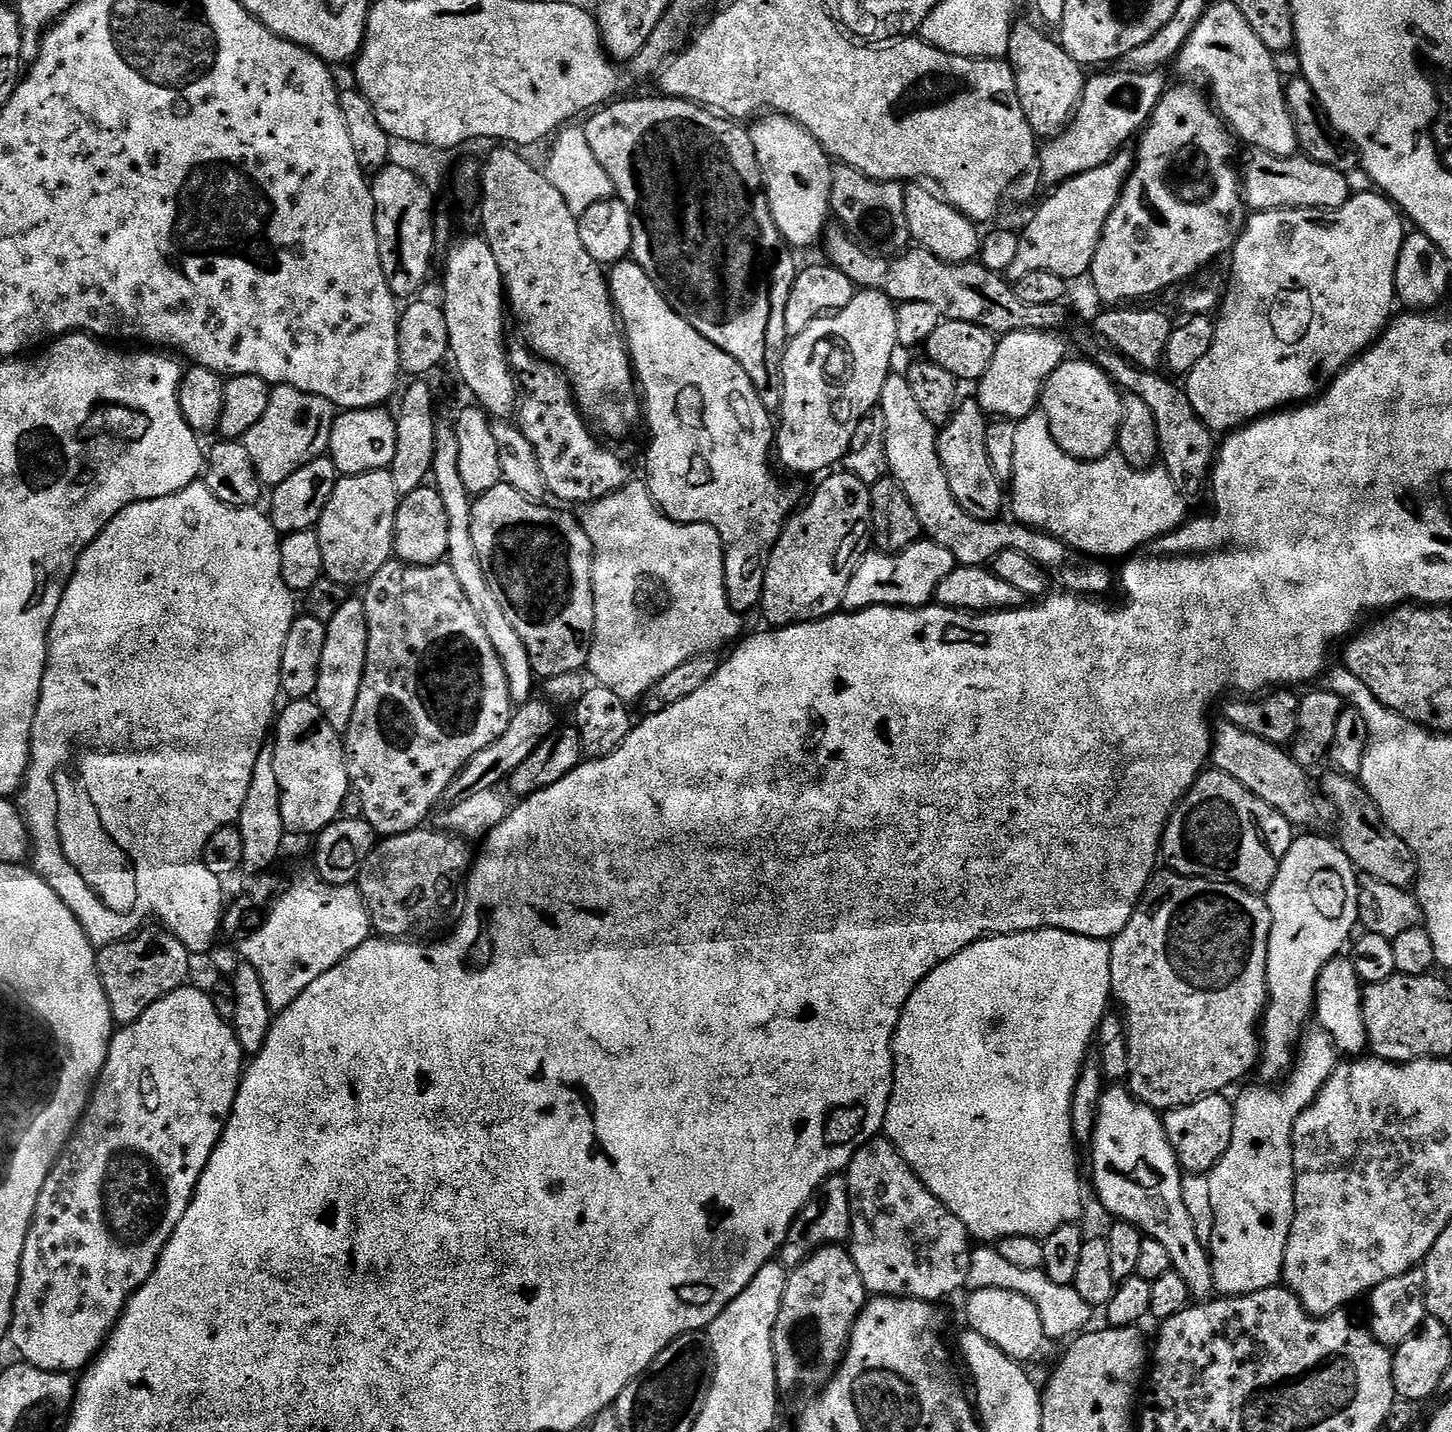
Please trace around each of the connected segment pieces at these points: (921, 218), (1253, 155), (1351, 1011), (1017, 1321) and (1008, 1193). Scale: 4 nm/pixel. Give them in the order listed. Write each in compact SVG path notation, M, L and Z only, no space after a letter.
M920 182L909 183L904 189L906 222L910 222L913 241L930 254L934 254L934 258L942 258L942 262L966 264L975 261L980 254L982 239L981 229L976 229L979 228L977 221L963 216L943 195L935 191L932 193L931 190L933 191L931 187Z
M1257 150L1249 151L1249 156L1242 160L1242 191L1244 193L1244 203L1247 205L1252 212L1269 212L1275 208L1319 208L1321 210L1327 210L1330 208L1337 208L1342 206L1347 200L1348 197L1353 195L1354 188L1351 188L1348 185L1349 177L1345 173L1334 170L1330 166L1322 166L1318 162L1308 159L1307 156L1303 154L1297 154L1295 156L1275 156L1269 152L1261 152Z
M1341 954L1326 962L1316 982L1316 1003L1314 1005L1315 1023L1330 1038L1337 1053L1344 1058L1360 1058L1368 1048L1368 1035L1365 1030L1364 1015L1362 1014L1362 981L1354 970L1351 959Z
M978 1289L967 1293L968 1301L964 1312L968 1315L967 1327L973 1332L982 1334L986 1342L994 1342L1002 1354L1017 1362L1032 1360L1046 1345L1046 1337L1039 1317L1039 1310L1034 1302L1010 1290Z
M1039 928L1033 932L1015 932L1005 936L986 936L984 939L958 950L954 958L946 958L910 994L898 1026L892 1035L892 1093L886 1110L883 1135L902 1154L902 1158L914 1170L914 1174L966 1226L969 1237L980 1242L999 1242L1011 1236L1025 1236L1043 1242L1067 1224L1076 1224L1084 1212L1084 1192L1080 1189L1080 1160L1076 1157L1078 1145L1072 1137L1072 1095L1080 1077L1088 1048L1112 996L1110 978L1111 943L1095 940L1082 934L1074 934L1057 928Z

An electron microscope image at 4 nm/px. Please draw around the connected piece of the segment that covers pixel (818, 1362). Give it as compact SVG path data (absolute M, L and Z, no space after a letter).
M827 1244L806 1258L806 1262L789 1271L786 1294L782 1294L782 1306L778 1310L778 1322L774 1326L776 1387L781 1393L796 1392L799 1388L823 1389L844 1360L852 1328L869 1299L870 1293L862 1282L862 1274L858 1274L858 1266L854 1266L854 1258L847 1247Z

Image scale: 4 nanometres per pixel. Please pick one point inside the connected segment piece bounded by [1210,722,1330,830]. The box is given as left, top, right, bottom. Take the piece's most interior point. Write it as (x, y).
(1268, 770)

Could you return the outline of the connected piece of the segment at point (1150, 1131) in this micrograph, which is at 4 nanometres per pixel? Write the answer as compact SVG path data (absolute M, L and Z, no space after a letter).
M1105 1087L1100 1097L1100 1113L1096 1119L1096 1129L1090 1145L1092 1151L1092 1180L1096 1183L1096 1196L1100 1204L1116 1216L1117 1221L1132 1224L1140 1229L1149 1240L1162 1242L1166 1254L1170 1254L1172 1271L1182 1274L1184 1287L1193 1301L1204 1302L1213 1295L1216 1283L1212 1277L1212 1258L1205 1241L1198 1238L1194 1222L1186 1211L1186 1202L1182 1202L1182 1182L1184 1176L1174 1150L1168 1145L1166 1130L1161 1113L1148 1104L1136 1099L1127 1087Z

